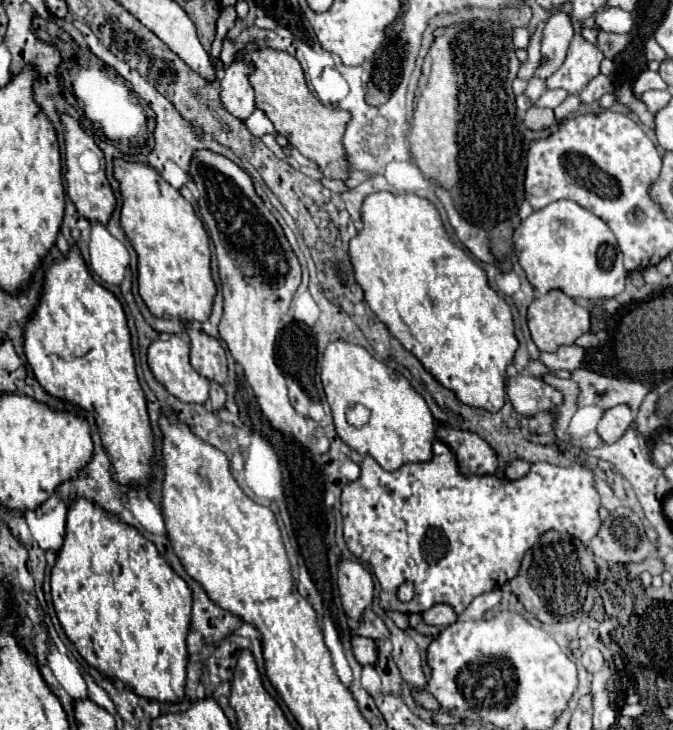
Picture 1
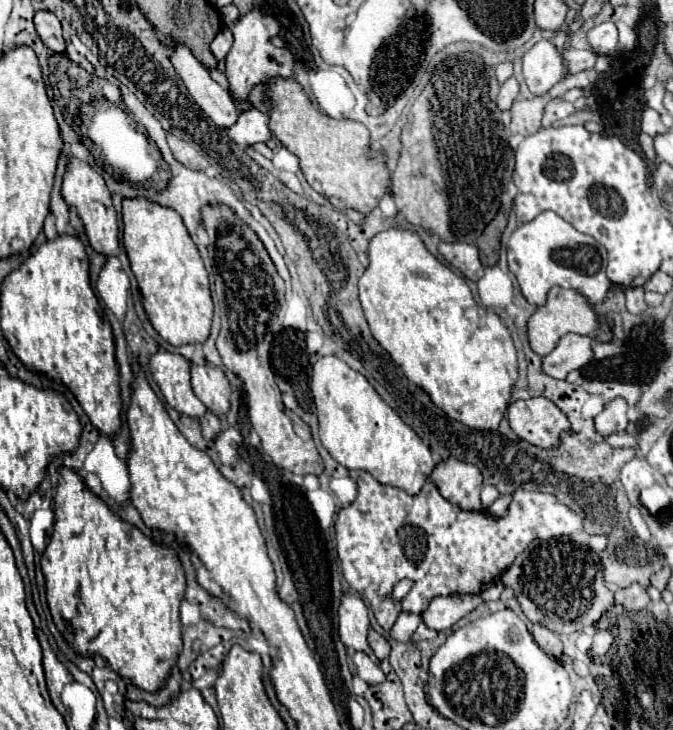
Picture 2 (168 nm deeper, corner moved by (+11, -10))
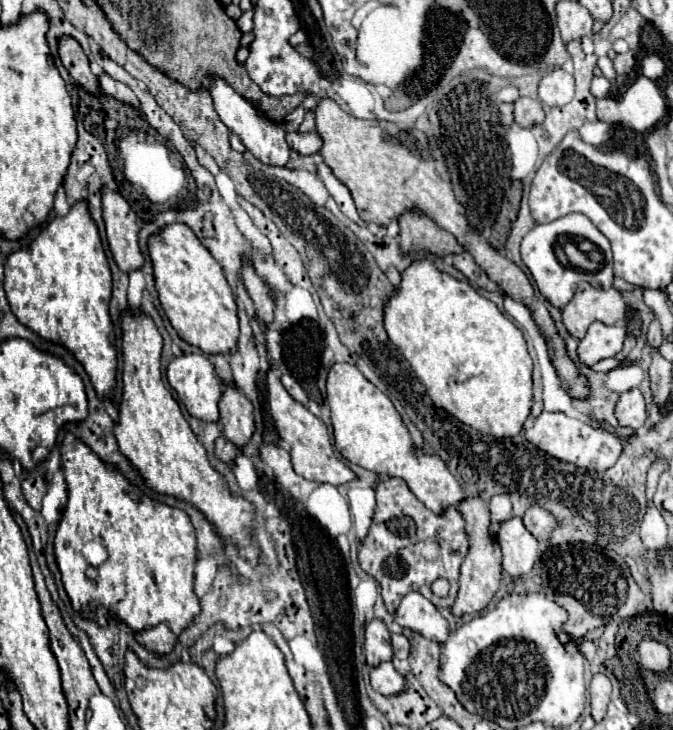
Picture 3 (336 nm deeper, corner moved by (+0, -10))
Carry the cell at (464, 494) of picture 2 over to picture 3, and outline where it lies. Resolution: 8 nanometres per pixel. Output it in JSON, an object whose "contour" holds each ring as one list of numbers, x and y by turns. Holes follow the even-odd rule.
{"contour":[[474,496,474,498,464,498,458,502,458,510,466,520,466,532,470,538,470,552,462,562,460,568,460,590,458,598,452,606,454,616,464,616,464,614,476,614,482,612,492,596,498,590,500,584,500,564,502,564,502,552,496,542,496,538,490,536,490,506,486,500]]}

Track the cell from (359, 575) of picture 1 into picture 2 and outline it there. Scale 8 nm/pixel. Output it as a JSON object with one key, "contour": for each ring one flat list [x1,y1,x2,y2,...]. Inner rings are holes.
{"contour":[[345,594,339,606,339,636,343,644,357,652,365,652,371,656,373,650,369,648,367,634,369,634,367,606,363,604,359,596]]}

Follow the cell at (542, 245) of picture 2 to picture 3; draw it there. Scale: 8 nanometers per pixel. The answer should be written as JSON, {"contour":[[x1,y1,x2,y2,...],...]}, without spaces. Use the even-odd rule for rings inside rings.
{"contour":[[566,214,554,222,548,222,548,224,536,224,532,228,532,232,528,232,520,244,520,254,522,254,522,262,526,264,526,268,530,270,540,294,556,308,562,308,566,306,572,296,574,296,574,290,580,282,590,282,594,288,600,288,600,290,608,290,612,286,612,280,614,280,614,274,612,274,612,252,610,252,610,242,606,240,606,236,584,216,584,214],[558,236,582,236,582,238,588,238,590,242,594,242,602,254,604,254,604,266,598,270,598,272,584,272,580,268,574,268,574,266,564,266,562,262,558,262,558,256,554,252,554,242,558,240]]}

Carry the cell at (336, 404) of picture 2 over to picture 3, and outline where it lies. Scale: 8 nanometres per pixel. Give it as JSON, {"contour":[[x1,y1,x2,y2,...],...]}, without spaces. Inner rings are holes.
{"contour":[[332,364,326,378,326,392,332,410,334,446,346,460,380,476,402,478,416,498,432,512,442,512,448,504,456,506,464,498,458,480,450,474,440,456,416,454,410,432,390,398,382,394,372,382,368,382,354,364]]}

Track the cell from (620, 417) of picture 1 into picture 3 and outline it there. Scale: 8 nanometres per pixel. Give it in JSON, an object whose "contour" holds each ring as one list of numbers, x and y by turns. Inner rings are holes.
{"contour":[[638,388,628,390,620,396,618,404,616,404,616,420,620,426,630,426,634,430,638,430,640,426,644,426,646,422,646,404,642,398,642,392]]}

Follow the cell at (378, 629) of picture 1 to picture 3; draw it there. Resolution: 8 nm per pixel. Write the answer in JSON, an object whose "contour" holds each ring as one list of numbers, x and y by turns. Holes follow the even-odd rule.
{"contour":[[392,634,392,650,394,650,394,656,396,658,408,658,408,650,410,650,410,644,408,644,408,638,404,634]]}

